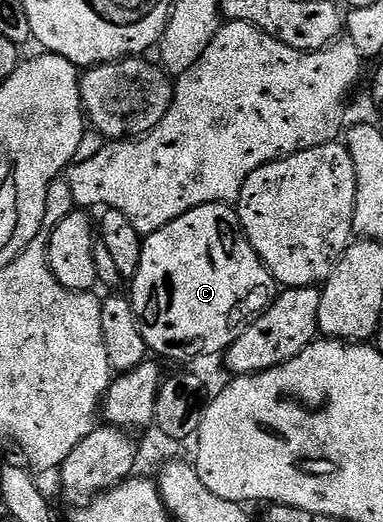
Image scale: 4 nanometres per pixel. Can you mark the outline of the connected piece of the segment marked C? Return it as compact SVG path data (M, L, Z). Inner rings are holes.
M224 203L200 205L180 217L176 217L176 221L164 225L164 229L145 236L142 252L140 253L140 269L136 269L136 277L129 284L129 287L128 298L131 305L134 306L136 321L140 325L140 333L144 337L147 348L153 354L155 351L156 354L163 355L163 357L158 356L163 360L194 359L197 355L202 354L221 356L234 344L236 337L240 337L240 333L244 333L244 329L248 329L250 323L256 322L270 308L276 294L276 284L273 277L270 276L270 270L262 264L262 258L254 252L252 245L246 239L245 233L242 232L242 226L238 223L237 210L233 206Z

